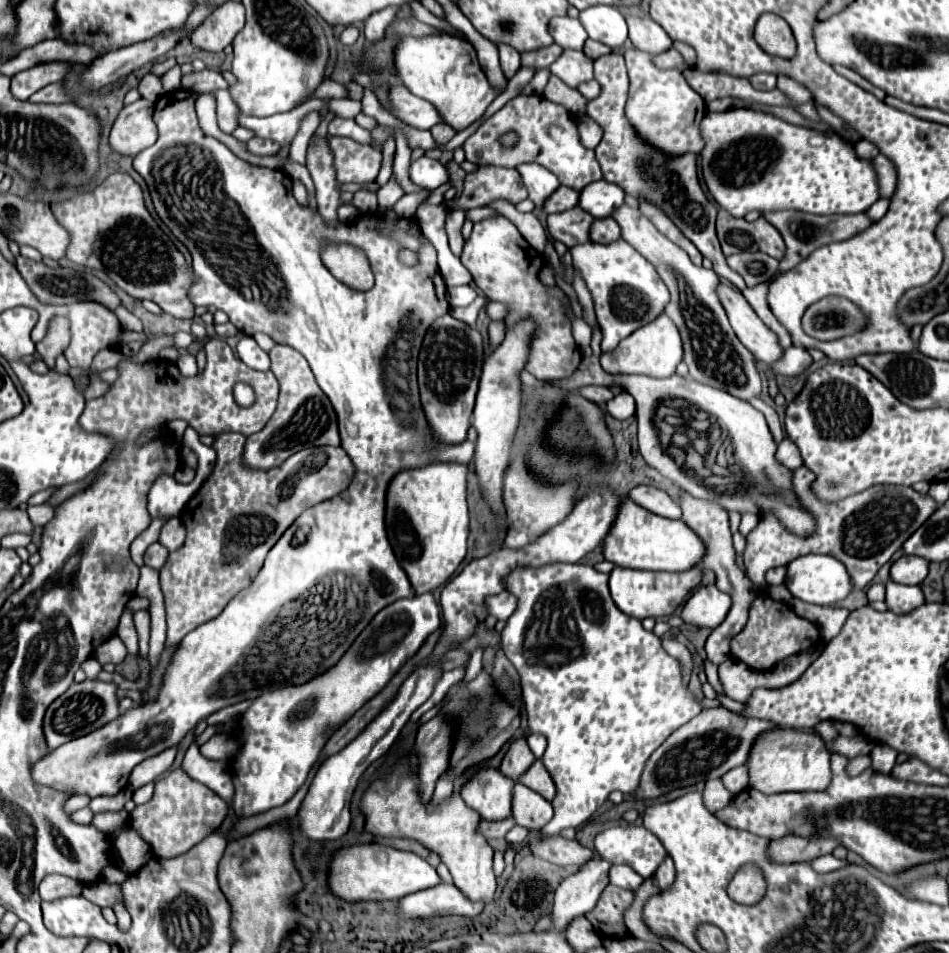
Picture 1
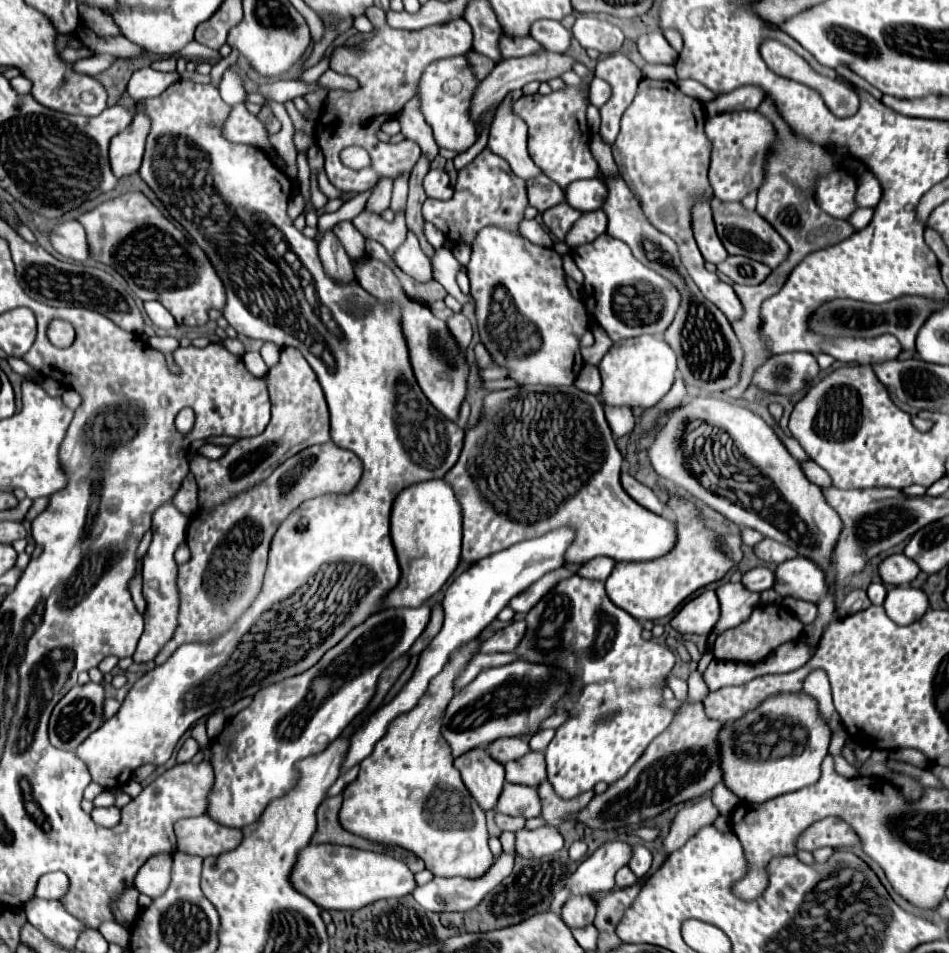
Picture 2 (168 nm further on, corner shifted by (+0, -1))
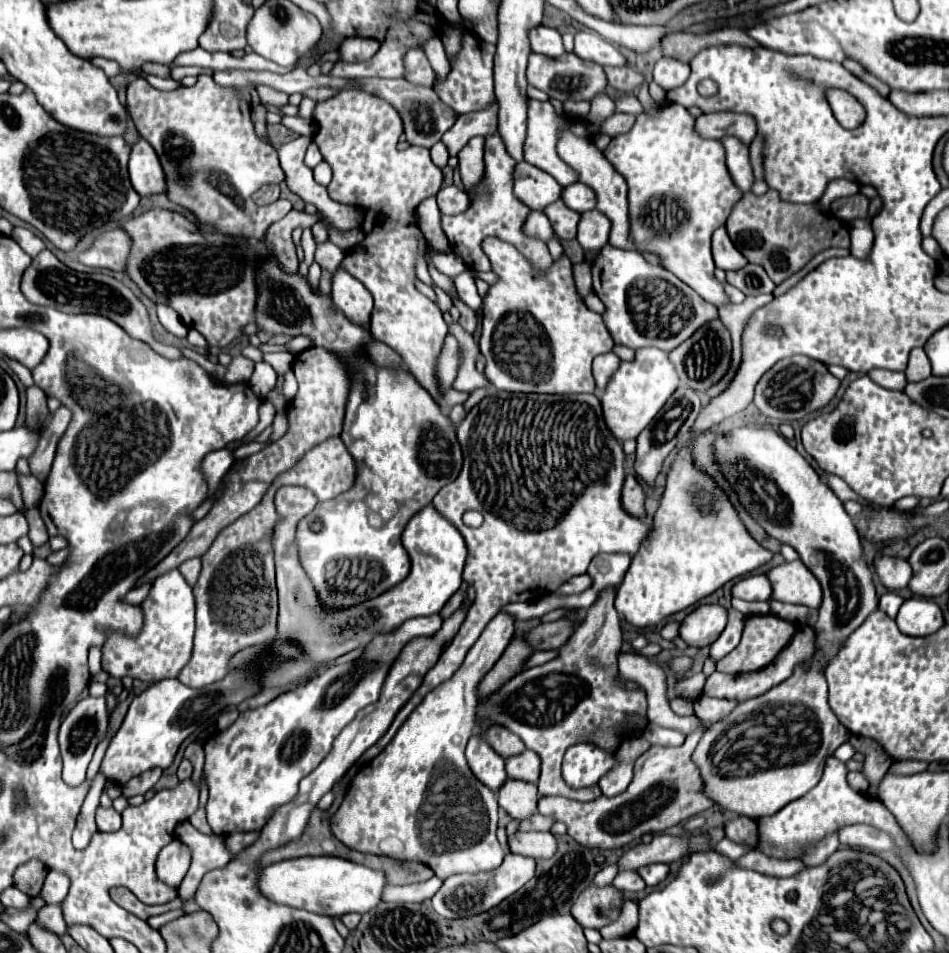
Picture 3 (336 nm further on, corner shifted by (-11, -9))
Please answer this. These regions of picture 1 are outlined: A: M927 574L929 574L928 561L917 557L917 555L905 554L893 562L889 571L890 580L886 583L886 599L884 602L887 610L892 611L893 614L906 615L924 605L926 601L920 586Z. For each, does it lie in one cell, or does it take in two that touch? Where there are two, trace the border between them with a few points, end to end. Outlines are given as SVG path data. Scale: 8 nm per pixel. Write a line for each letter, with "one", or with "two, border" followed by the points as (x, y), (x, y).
A: two, border (890, 580), (903, 584), (917, 584), (919, 586)

